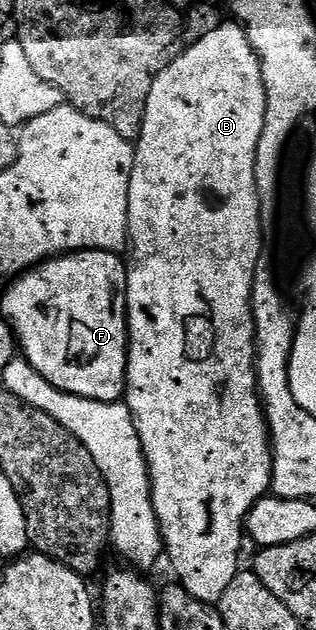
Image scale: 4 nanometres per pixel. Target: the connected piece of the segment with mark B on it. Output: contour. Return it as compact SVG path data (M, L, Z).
M222 22L218 26L218 30L213 30L211 34L206 34L206 38L202 38L193 44L188 44L184 51L180 53L178 59L170 62L170 66L166 66L166 70L162 70L162 74L158 74L158 78L150 90L150 98L146 102L146 114L142 122L140 139L135 141L134 144L136 161L130 174L130 194L128 195L128 242L132 257L127 257L126 260L128 266L128 373L126 374L126 382L124 383L124 395L128 409L132 411L132 421L138 430L140 445L148 463L148 475L152 478L152 505L160 523L160 533L164 539L166 560L172 563L172 568L176 571L175 579L191 596L198 598L203 604L211 604L213 606L219 605L222 594L226 594L226 586L230 586L230 582L235 578L238 569L241 567L240 547L246 544L246 521L250 510L258 501L269 495L272 486L272 437L268 434L268 419L264 416L264 405L260 402L260 389L256 386L256 327L253 324L252 318L252 287L258 278L257 264L259 262L260 252L264 246L264 216L260 207L260 191L258 190L256 175L254 174L254 166L256 165L256 155L258 154L258 138L262 138L262 126L266 118L266 86L262 78L260 59L252 49L250 38L245 34L239 23L231 23Z

